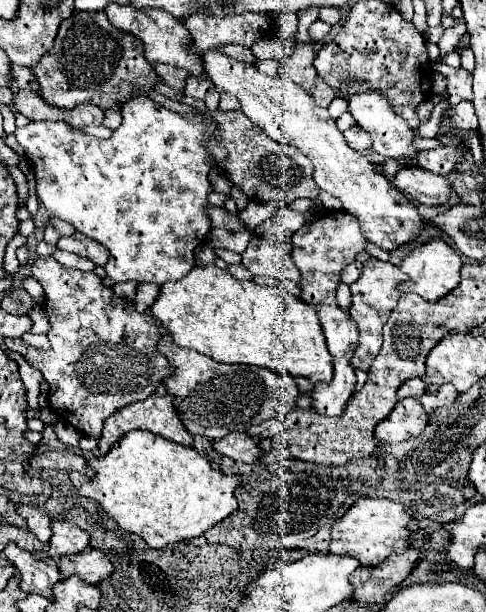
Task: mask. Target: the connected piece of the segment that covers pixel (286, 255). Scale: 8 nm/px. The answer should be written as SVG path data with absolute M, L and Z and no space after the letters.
M278 209L270 219L266 219L264 223L260 223L254 231L252 231L252 239L246 247L246 251L242 253L242 265L252 273L252 275L268 275L274 279L290 279L294 283L300 281L300 273L292 261L292 247L290 247L290 239L294 235L294 231L298 227L304 225L304 215L290 211L290 209Z

